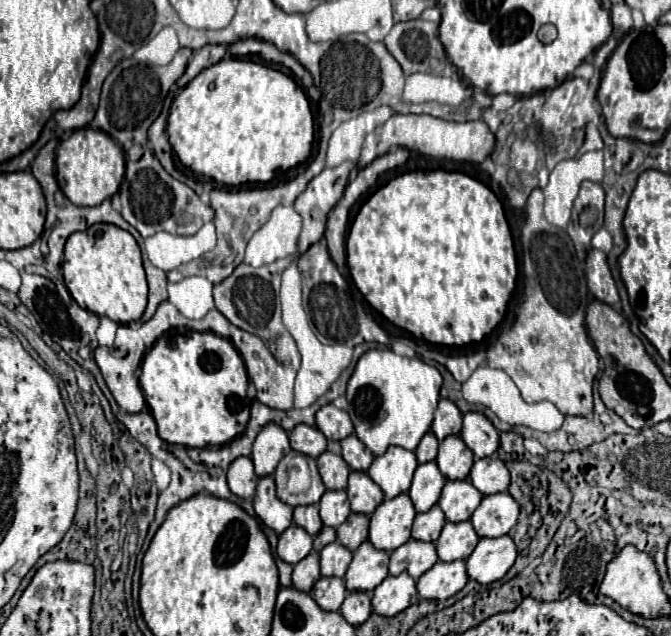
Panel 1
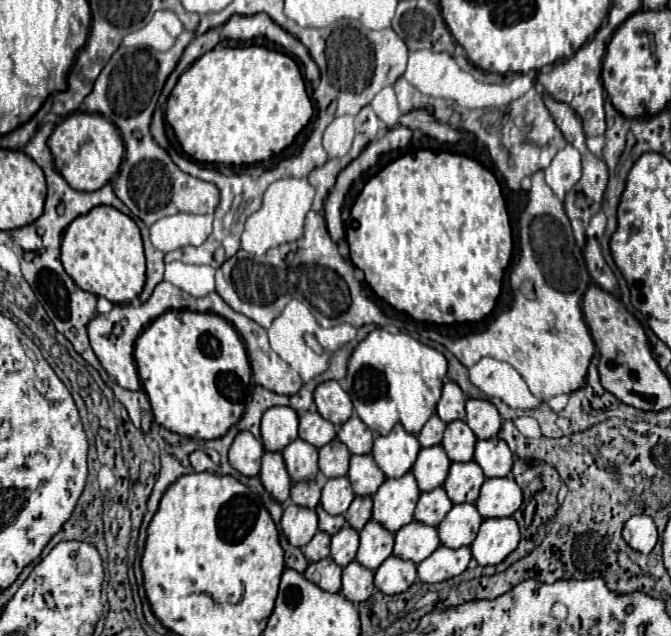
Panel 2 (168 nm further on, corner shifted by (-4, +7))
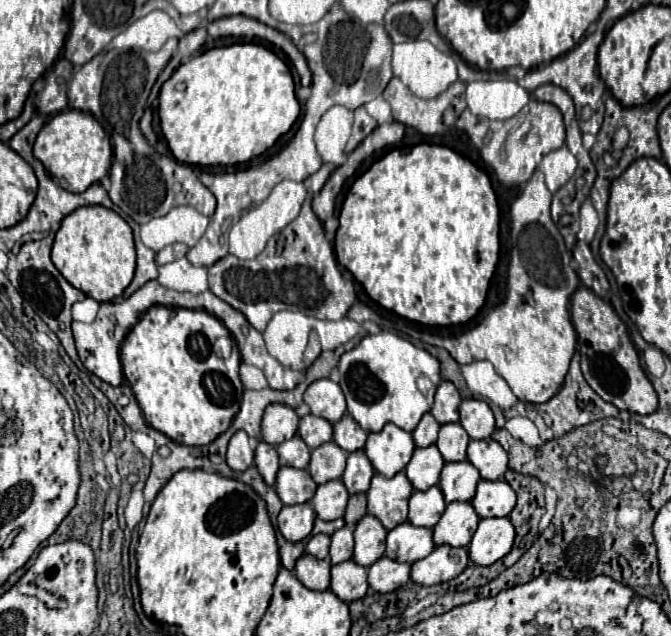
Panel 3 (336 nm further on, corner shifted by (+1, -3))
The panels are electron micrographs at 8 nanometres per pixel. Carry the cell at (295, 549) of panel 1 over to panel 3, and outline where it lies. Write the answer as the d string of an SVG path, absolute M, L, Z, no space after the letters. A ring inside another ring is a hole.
M310 502L284 506L278 514L278 528L286 540L300 542L302 538L306 538L312 532L314 518L316 518L316 514L314 514Z

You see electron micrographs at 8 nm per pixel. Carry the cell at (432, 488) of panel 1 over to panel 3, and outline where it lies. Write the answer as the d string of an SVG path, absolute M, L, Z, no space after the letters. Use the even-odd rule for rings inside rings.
M436 446L416 448L410 462L406 464L406 476L416 490L428 490L438 484L444 458Z

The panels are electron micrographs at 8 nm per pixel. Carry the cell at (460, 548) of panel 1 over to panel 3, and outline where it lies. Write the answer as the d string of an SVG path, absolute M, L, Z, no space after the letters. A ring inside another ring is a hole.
M450 502L440 518L440 522L432 528L436 544L450 546L468 546L470 538L478 526L480 518L470 502Z

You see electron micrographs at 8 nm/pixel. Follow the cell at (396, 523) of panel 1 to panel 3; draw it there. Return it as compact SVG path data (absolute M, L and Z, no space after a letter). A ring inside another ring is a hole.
M400 470L394 478L386 478L382 474L374 474L368 496L368 514L376 516L386 530L406 522L406 506L412 494L412 484L406 478L406 472Z

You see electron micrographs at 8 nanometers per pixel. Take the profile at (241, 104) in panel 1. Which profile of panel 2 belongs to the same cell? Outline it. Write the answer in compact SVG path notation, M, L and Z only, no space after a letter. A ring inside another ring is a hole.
M261 46L215 48L187 68L167 100L165 118L175 130L181 148L197 162L209 164L255 164L283 152L303 132L313 116L313 104L297 62L281 52Z

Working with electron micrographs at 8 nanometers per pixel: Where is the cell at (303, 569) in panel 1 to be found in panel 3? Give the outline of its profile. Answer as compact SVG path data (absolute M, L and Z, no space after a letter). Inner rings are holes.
M316 534L308 540L306 554L312 554L312 556L324 560L324 558L328 558L328 546L330 546L330 536L328 534Z

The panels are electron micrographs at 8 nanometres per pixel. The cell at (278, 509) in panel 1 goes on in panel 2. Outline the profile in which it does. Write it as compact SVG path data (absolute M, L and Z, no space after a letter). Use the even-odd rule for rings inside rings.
M265 452L263 454L263 464L259 472L261 484L265 490L271 494L271 498L279 504L285 504L291 494L291 480L285 470L283 456L279 452Z

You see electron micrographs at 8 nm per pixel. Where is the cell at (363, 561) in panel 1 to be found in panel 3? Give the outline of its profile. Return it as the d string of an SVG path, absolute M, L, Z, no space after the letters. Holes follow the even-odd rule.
M372 514L362 516L354 528L354 540L356 540L354 562L368 568L378 558L382 558L386 550L386 534L388 530L382 526L378 518L374 518Z

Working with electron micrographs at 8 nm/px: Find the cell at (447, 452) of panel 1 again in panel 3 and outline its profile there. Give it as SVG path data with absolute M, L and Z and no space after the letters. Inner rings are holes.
M450 422L450 424L440 426L436 446L438 446L440 454L444 456L444 460L448 460L448 462L466 460L468 442L470 442L470 436L466 434L466 430L458 422Z

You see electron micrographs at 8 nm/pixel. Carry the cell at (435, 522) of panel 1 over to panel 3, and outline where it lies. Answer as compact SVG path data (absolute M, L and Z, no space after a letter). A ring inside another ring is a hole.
M430 486L430 490L414 490L410 496L408 522L414 526L434 528L444 510L446 502L442 498L440 486Z

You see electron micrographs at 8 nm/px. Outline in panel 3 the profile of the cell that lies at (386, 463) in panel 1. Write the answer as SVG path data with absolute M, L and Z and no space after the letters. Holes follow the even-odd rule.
M388 422L380 432L368 434L364 452L378 474L392 478L410 462L414 448L412 434Z

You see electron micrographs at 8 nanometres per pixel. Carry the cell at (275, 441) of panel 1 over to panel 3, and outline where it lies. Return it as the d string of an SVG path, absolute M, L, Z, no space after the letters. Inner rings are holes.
M278 402L266 406L262 418L262 440L268 444L280 444L290 440L298 430L298 414L290 406L282 406Z

